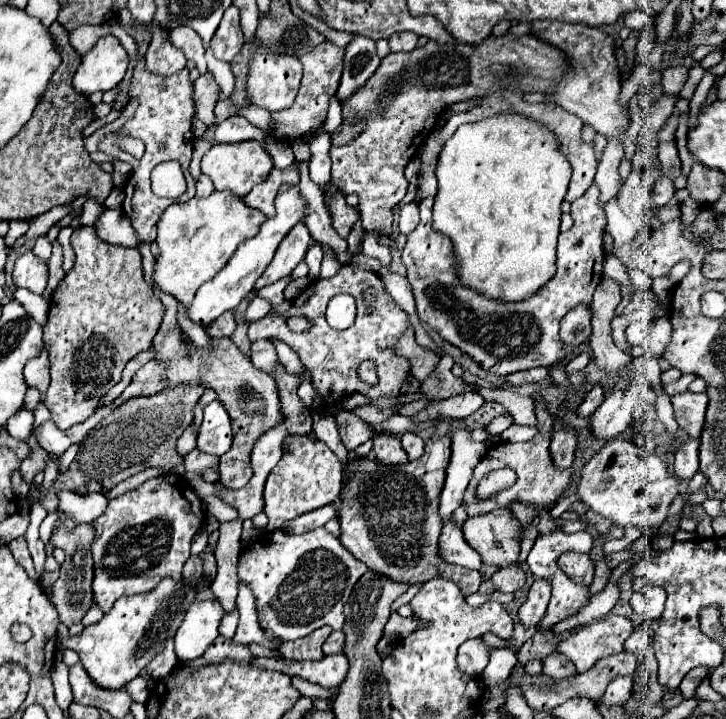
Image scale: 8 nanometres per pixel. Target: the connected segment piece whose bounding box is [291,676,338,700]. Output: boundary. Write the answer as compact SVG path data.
M294 676L291 677L292 686L296 688L302 696L309 698L321 698L326 700L327 698L336 699L338 692L334 692L334 694L330 694L326 689L322 688L320 685L311 683L307 680L304 680L300 677Z

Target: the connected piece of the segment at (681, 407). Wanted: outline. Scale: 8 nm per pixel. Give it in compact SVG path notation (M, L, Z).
M690 390L672 396L676 422L688 436L700 438L702 428L704 428L708 402L710 402L708 394L694 394Z

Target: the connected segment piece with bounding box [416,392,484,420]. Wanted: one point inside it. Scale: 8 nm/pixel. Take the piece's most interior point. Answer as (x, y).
(462, 405)

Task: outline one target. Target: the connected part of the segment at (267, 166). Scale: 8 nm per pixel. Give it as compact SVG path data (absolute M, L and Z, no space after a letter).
M244 140L236 144L220 144L214 142L212 148L202 158L202 174L210 176L216 190L230 190L236 196L246 196L254 184L268 178L270 170L274 168L270 154L258 140Z

